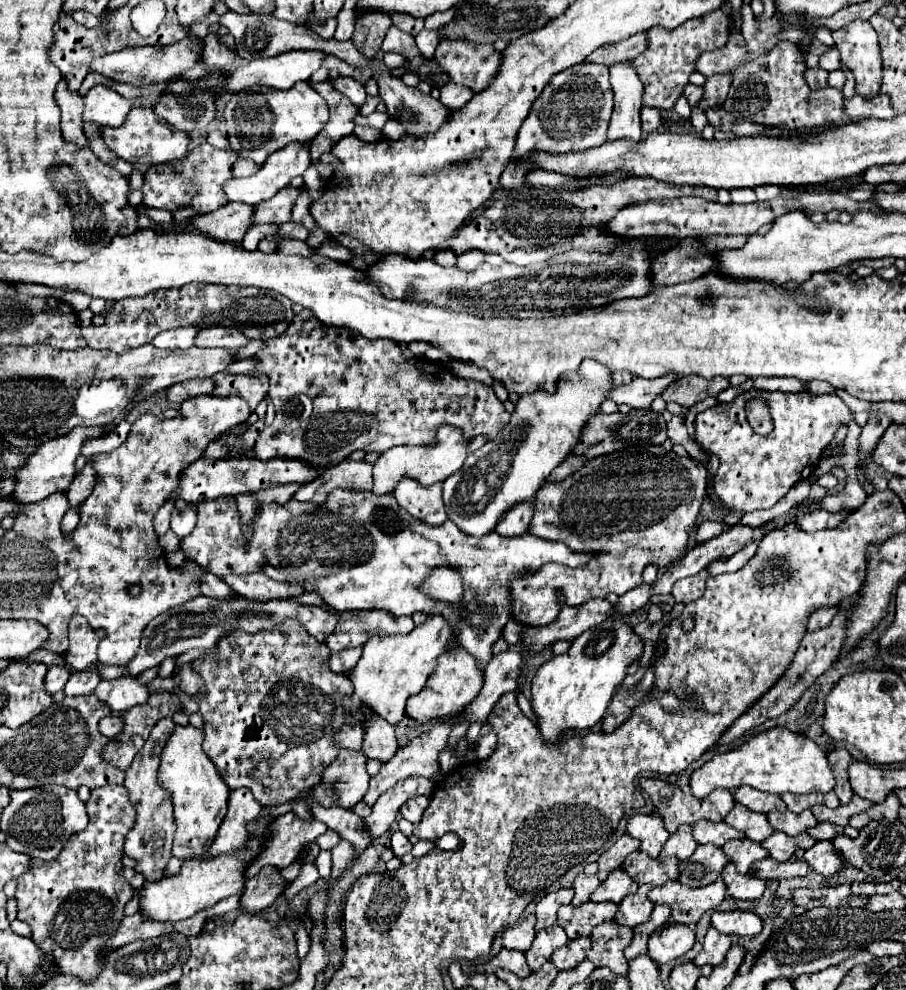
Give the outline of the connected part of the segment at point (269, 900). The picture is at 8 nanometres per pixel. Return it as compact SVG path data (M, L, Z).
M265 866L257 876L247 880L247 886L241 896L243 912L261 912L275 902L275 898L285 890L285 880L279 876L275 866Z

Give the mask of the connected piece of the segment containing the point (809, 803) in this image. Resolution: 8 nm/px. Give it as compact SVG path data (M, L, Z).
M783 794L781 798L783 798L783 802L787 804L787 808L789 808L791 812L803 812L803 810L813 808L815 804L821 802L819 794L805 794L805 796L797 796L797 794Z

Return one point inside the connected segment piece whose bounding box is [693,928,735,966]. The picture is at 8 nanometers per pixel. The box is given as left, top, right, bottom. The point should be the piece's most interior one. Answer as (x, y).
(716, 945)

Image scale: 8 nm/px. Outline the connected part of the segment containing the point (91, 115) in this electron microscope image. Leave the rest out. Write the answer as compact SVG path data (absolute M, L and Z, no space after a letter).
M95 86L85 94L83 122L95 122L101 126L121 126L131 106L133 104L119 96L115 90Z

